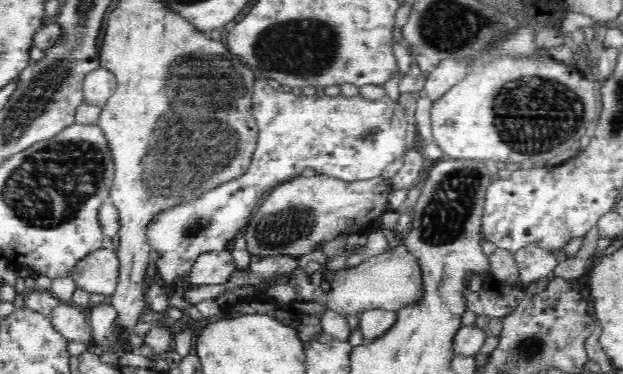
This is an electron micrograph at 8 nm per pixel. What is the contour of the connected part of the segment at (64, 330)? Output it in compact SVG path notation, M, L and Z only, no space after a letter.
M59 300L59 304L51 308L47 317L51 328L65 340L83 342L92 348L93 341L85 308L73 302Z

